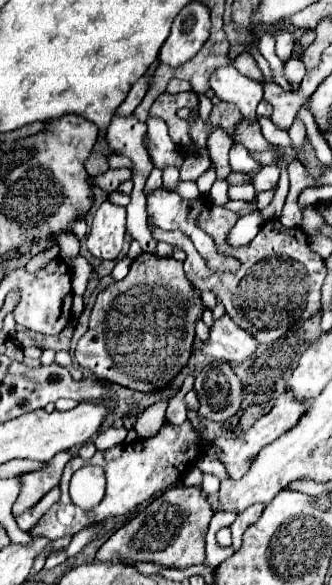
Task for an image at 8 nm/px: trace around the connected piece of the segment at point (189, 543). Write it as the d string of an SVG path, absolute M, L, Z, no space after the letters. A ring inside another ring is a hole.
M177 485L149 503L129 523L115 531L97 551L95 561L123 563L123 559L139 563L159 563L163 567L189 569L205 563L205 533L211 521L211 505L201 487Z

